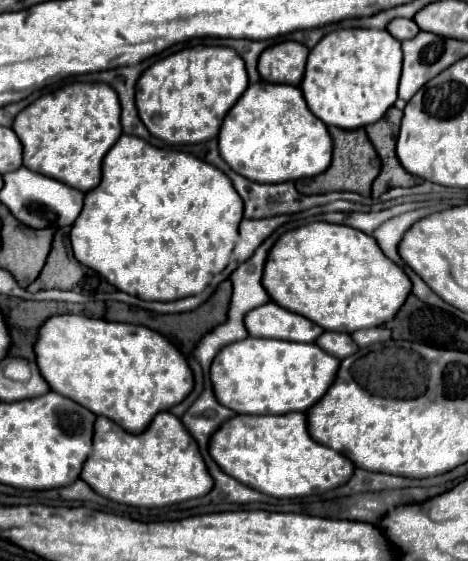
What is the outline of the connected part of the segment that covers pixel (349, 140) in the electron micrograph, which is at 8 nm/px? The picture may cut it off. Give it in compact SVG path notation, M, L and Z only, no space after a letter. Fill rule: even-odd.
M329 128L329 134L333 138L333 162L331 166L315 176L315 178L307 178L307 180L297 180L297 190L305 192L305 194L313 194L317 190L313 188L325 188L325 192L333 192L333 190L349 190L349 192L357 192L361 196L369 196L371 194L371 184L377 178L379 170L381 170L381 160L373 148L373 144L369 142L369 138L365 136L363 128L357 130L341 130L341 128Z

